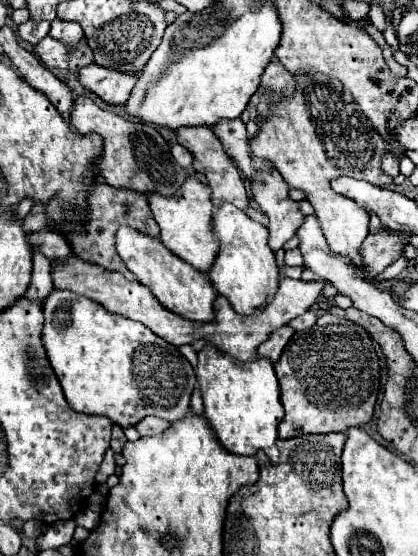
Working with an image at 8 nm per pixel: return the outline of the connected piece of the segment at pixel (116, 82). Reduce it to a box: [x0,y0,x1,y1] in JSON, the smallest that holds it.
[80,64,140,106]

